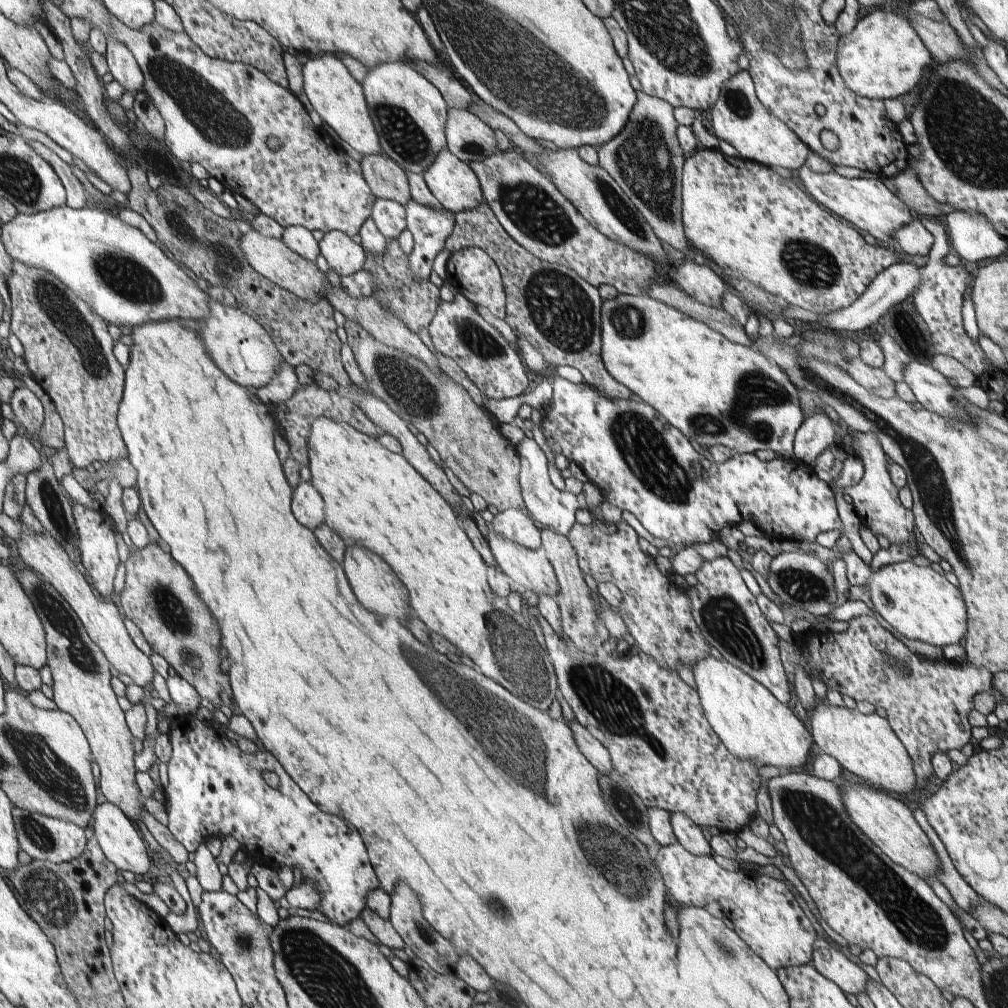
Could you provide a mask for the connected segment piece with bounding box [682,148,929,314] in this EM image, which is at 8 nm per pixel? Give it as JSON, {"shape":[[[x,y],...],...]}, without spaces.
{"shape":[[[714,149],[696,150],[686,160],[686,180],[682,186],[682,203],[684,204],[683,220],[685,232],[689,235],[692,247],[699,253],[700,259],[710,263],[715,267],[721,275],[732,278],[744,278],[750,280],[752,284],[766,290],[766,293],[773,296],[782,296],[784,300],[788,300],[790,304],[808,308],[814,314],[826,314],[826,312],[834,312],[841,310],[853,304],[864,292],[871,286],[874,278],[882,273],[886,268],[896,263],[910,263],[916,267],[925,266],[929,260],[929,256],[910,255],[909,260],[903,256],[893,245],[875,244],[870,245],[862,235],[858,234],[856,228],[852,228],[845,220],[840,220],[837,215],[830,213],[824,206],[820,206],[814,201],[812,196],[808,196],[804,190],[800,190],[791,179],[782,178],[771,167],[759,164],[758,162],[750,161],[744,157],[727,157],[723,155],[721,150]]]}

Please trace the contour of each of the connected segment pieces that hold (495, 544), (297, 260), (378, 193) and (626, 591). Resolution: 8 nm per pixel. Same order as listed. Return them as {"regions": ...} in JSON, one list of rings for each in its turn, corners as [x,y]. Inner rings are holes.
{"regions":[[[[488,525],[488,548],[499,566],[519,589],[554,597],[560,592],[552,564],[545,556],[544,548],[526,548],[514,540],[502,538]]],[[[251,230],[242,234],[242,242],[238,242],[237,245],[242,250],[242,256],[246,258],[246,262],[250,262],[250,266],[254,270],[258,270],[258,274],[276,283],[277,286],[300,295],[301,298],[316,302],[320,298],[325,298],[328,290],[332,290],[328,278],[324,276],[324,272],[320,268],[317,268],[316,262],[308,262],[306,258],[302,258],[290,250],[281,239],[263,236],[260,232]]],[[[382,152],[362,156],[361,168],[376,197],[396,201],[406,207],[411,200],[406,172]]],[[[625,518],[613,527],[603,523],[584,526],[576,521],[568,532],[567,538],[573,544],[574,551],[577,552],[578,563],[582,571],[590,574],[596,582],[612,582],[620,590],[622,602],[620,602],[618,612],[622,616],[624,624],[628,626],[629,632],[636,639],[637,650],[650,654],[661,666],[669,667],[670,670],[677,671],[678,662],[682,662],[684,666],[692,669],[698,660],[702,660],[710,654],[710,646],[703,638],[701,628],[694,622],[689,594],[686,594],[687,590],[672,584],[672,576],[664,576],[658,570],[658,566],[654,562],[654,555],[648,556],[648,553],[642,552],[644,548],[640,548],[639,536],[636,536],[634,530],[635,528]]]]}

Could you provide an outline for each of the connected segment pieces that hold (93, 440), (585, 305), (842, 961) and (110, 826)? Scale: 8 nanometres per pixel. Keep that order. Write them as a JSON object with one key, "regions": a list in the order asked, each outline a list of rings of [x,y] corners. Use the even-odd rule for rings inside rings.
{"regions":[[[[12,262],[12,274],[5,276],[12,318],[11,334],[14,334],[24,348],[24,361],[30,369],[31,377],[42,387],[42,390],[52,399],[62,422],[66,452],[72,466],[86,469],[92,462],[114,462],[129,458],[129,450],[125,446],[120,430],[120,407],[124,397],[124,368],[112,354],[112,336],[108,332],[108,324],[98,316],[88,303],[76,299],[69,289],[50,272]]],[[[482,200],[474,210],[462,210],[462,212],[456,213],[455,222],[454,232],[446,240],[444,249],[450,254],[454,254],[470,247],[479,247],[494,260],[494,263],[500,268],[501,278],[504,280],[502,282],[506,294],[506,318],[504,320],[518,332],[519,336],[525,337],[534,347],[540,348],[544,352],[546,360],[552,360],[554,364],[559,366],[578,369],[584,377],[583,382],[596,388],[601,394],[609,398],[625,400],[634,397],[628,387],[618,380],[614,380],[608,374],[608,370],[600,358],[600,304],[602,302],[598,296],[598,288],[590,286],[576,271],[558,264],[541,261],[526,251],[505,231],[500,220],[493,214],[492,208],[485,200]]],[[[821,937],[814,940],[811,964],[846,995],[858,996],[868,990],[866,986],[868,986],[868,980],[871,979],[868,974]]],[[[110,802],[100,804],[92,828],[106,859],[118,866],[118,870],[143,875],[150,868],[146,852],[148,844],[142,842],[134,824],[118,806]]]]}

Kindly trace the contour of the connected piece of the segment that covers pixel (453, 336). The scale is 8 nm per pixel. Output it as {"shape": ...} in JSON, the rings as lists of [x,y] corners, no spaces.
{"shape":[[[455,292],[452,302],[440,301],[436,316],[426,328],[437,352],[452,358],[474,382],[482,395],[493,400],[518,397],[530,386],[526,368],[518,352],[504,340],[504,336],[477,312],[476,306],[462,294]]]}

